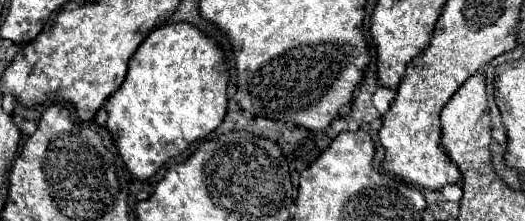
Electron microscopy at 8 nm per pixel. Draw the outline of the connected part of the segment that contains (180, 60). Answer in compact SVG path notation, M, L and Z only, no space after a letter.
M187 22L155 28L131 56L125 82L107 102L107 130L129 172L147 180L163 162L213 132L227 114L227 84L229 64L211 36Z

